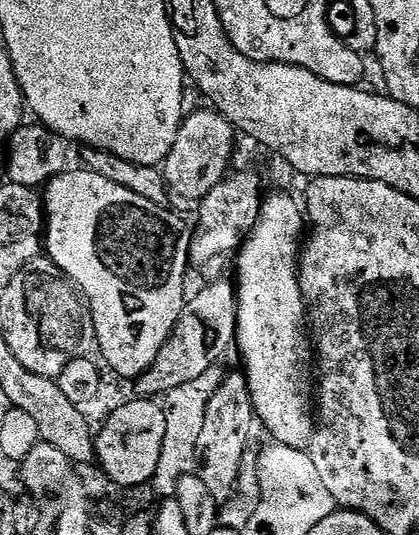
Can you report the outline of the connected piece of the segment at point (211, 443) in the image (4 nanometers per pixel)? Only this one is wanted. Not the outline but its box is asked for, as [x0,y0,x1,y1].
[198,372,257,490]

